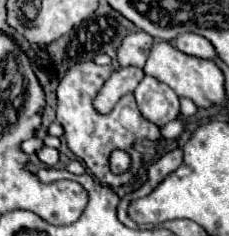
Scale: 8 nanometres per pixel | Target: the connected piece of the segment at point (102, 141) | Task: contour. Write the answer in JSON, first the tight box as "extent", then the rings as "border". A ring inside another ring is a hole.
{"extent":[56,61,160,187],"border":[[[86,61],[86,63],[76,63],[74,67],[70,67],[70,71],[66,71],[66,75],[62,77],[62,81],[58,83],[58,91],[56,91],[56,119],[58,123],[64,127],[66,131],[66,141],[68,141],[68,147],[84,161],[84,165],[100,179],[100,183],[104,185],[110,185],[110,187],[116,187],[116,185],[122,185],[122,183],[128,183],[136,171],[140,169],[140,153],[132,149],[136,137],[138,139],[158,139],[160,135],[156,131],[156,127],[152,123],[148,123],[134,101],[130,101],[132,97],[122,97],[116,107],[108,113],[108,115],[102,115],[94,109],[94,95],[98,95],[98,91],[102,89],[104,81],[110,77],[112,73],[112,65],[106,65],[106,67],[100,67],[92,61]],[[124,113],[130,113],[130,123],[128,119],[124,119]],[[114,149],[122,149],[130,155],[130,169],[116,175],[110,171],[110,153]]]}

